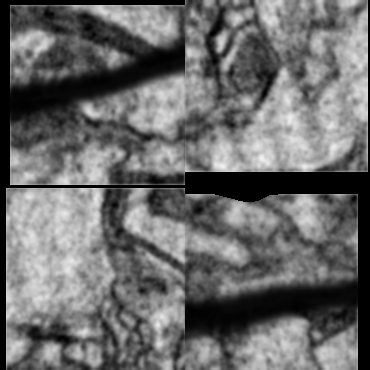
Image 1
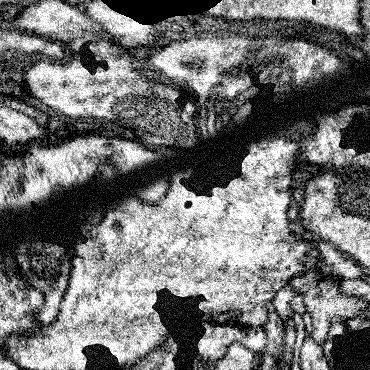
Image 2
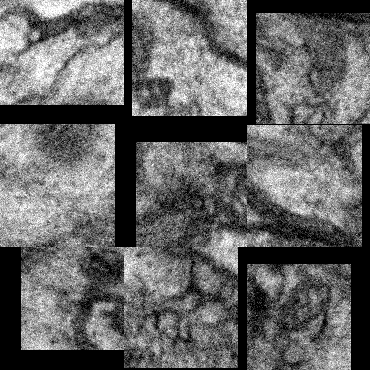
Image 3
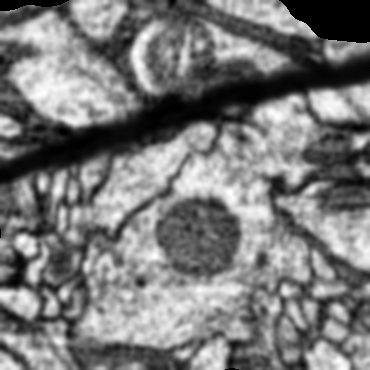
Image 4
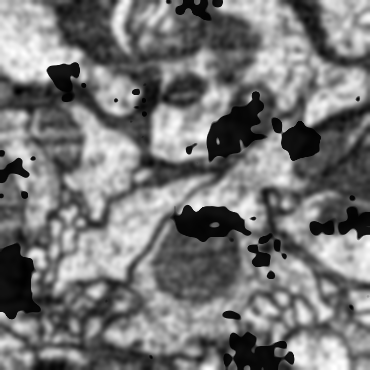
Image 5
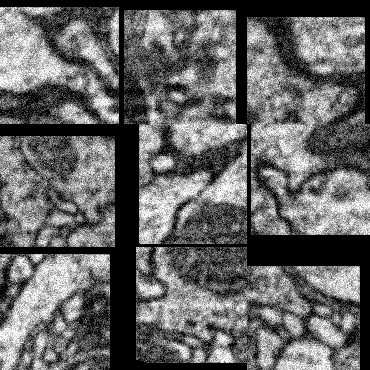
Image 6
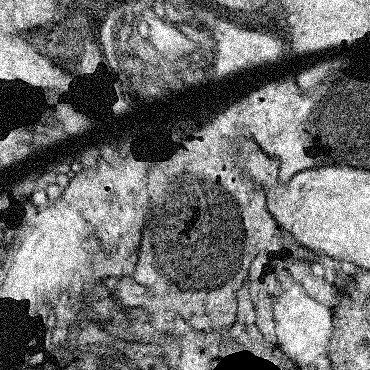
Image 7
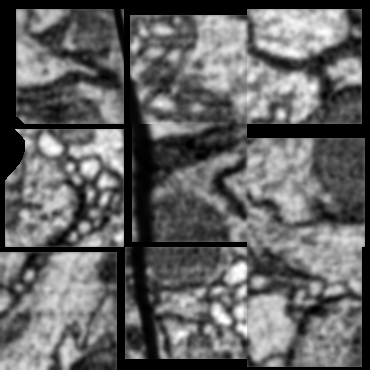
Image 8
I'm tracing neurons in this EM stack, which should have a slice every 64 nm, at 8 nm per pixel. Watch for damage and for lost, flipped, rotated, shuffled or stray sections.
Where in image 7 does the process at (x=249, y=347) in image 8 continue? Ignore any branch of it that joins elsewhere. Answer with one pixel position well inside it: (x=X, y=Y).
(x=302, y=327)

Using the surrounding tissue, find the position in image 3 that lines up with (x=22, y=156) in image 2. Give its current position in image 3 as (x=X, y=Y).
(x=253, y=235)

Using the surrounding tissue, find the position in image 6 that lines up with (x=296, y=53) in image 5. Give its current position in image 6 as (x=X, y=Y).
(x=283, y=78)

